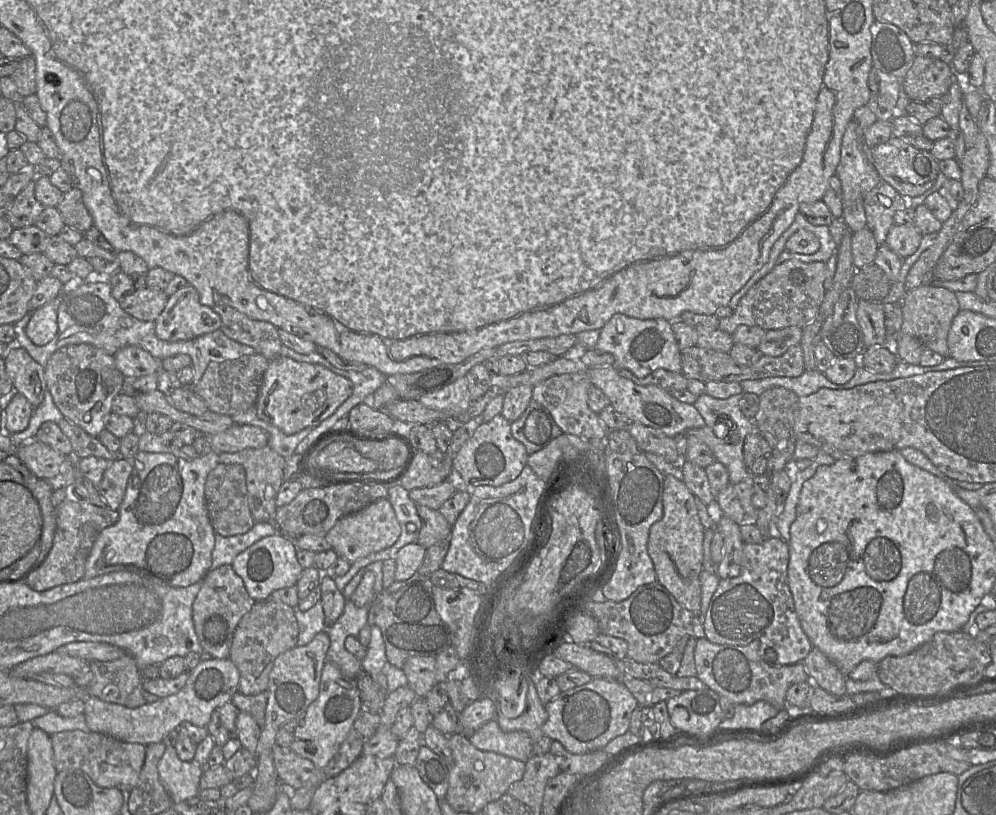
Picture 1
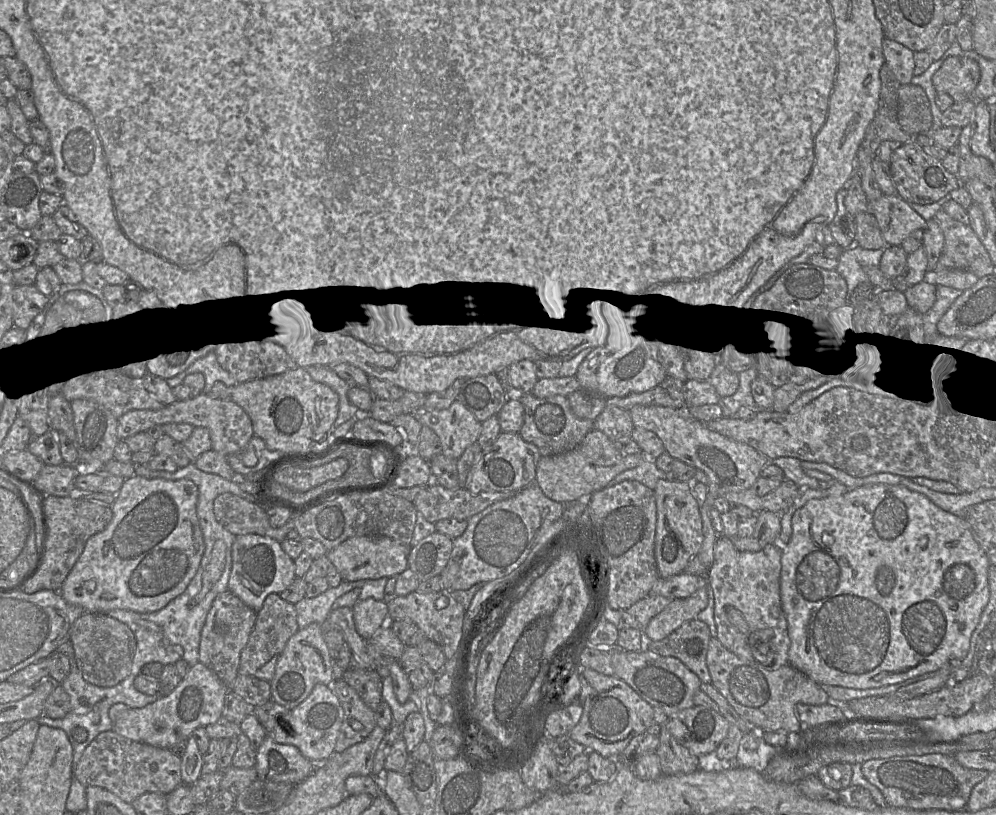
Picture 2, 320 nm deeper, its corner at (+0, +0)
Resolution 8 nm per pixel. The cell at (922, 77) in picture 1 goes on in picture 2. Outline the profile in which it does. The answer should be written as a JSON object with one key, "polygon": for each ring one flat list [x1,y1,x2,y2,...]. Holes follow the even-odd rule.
{"polygon":[[950,56,934,73,932,83,937,92,947,93,955,102,963,102,973,98,980,76,977,61,964,56]]}

